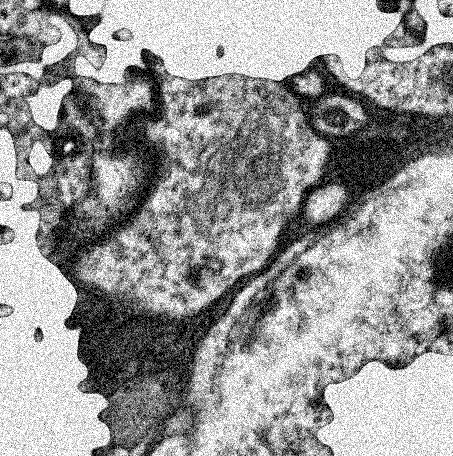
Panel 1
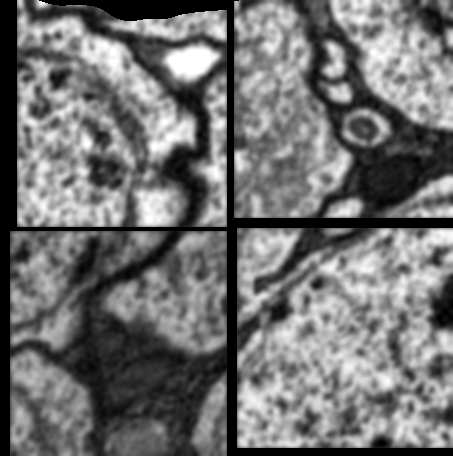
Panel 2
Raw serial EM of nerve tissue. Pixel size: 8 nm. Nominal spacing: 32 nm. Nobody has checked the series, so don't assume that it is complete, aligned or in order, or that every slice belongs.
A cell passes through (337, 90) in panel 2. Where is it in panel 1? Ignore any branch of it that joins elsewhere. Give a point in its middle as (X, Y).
(310, 85)

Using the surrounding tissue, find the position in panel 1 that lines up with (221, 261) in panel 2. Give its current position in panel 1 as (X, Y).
(196, 217)

